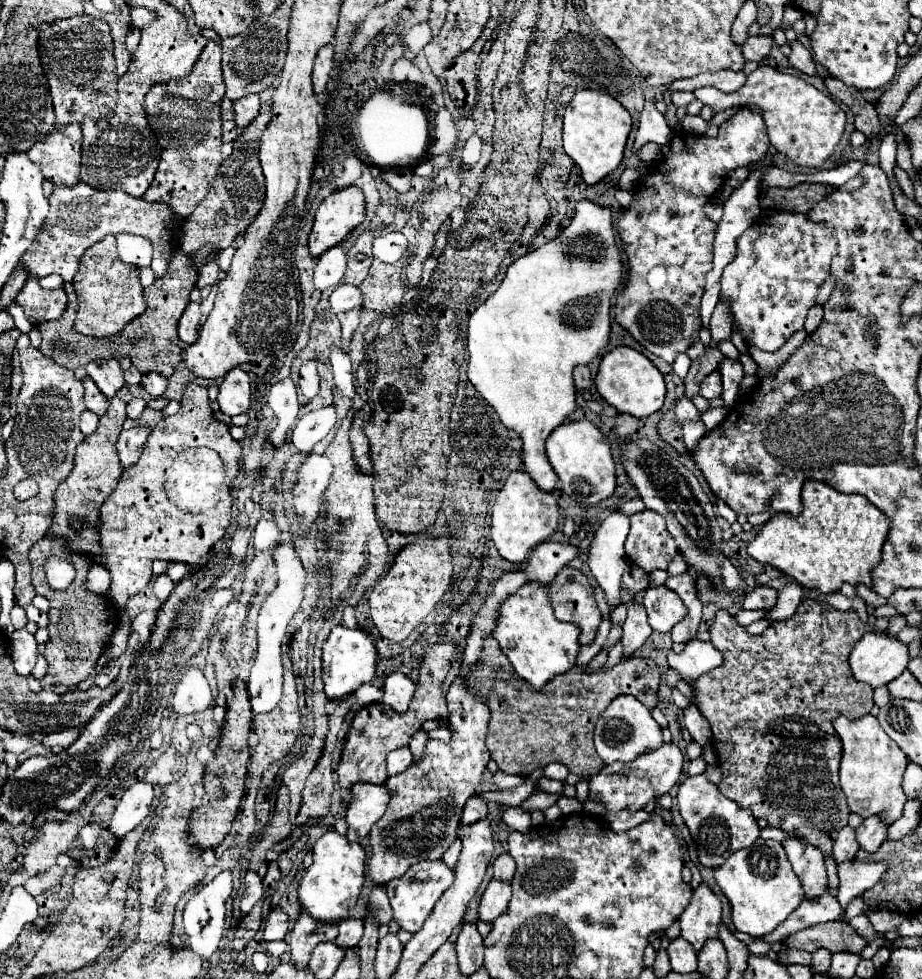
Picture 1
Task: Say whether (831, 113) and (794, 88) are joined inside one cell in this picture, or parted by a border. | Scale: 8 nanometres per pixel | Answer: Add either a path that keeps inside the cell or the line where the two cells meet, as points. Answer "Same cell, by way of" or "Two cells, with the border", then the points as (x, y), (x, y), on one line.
Same cell, by way of (812, 102)

